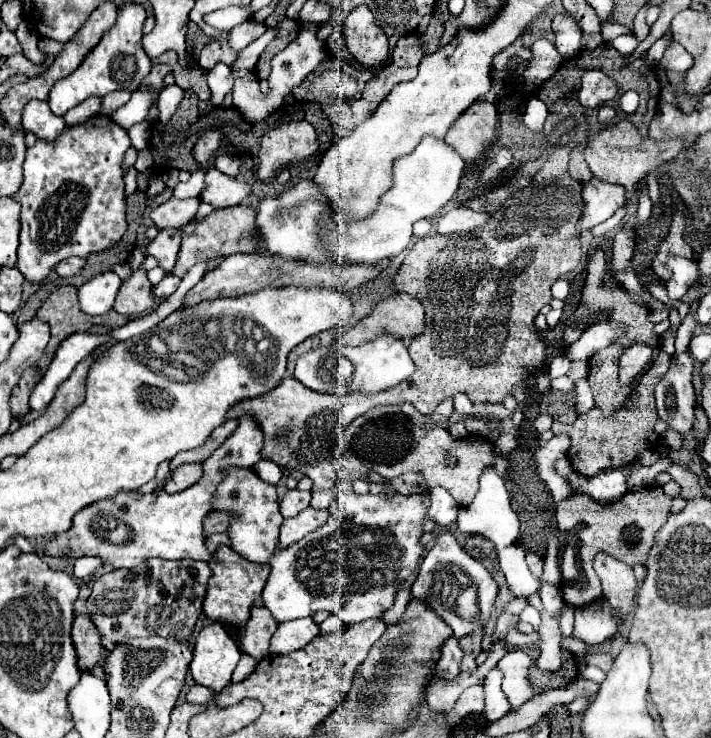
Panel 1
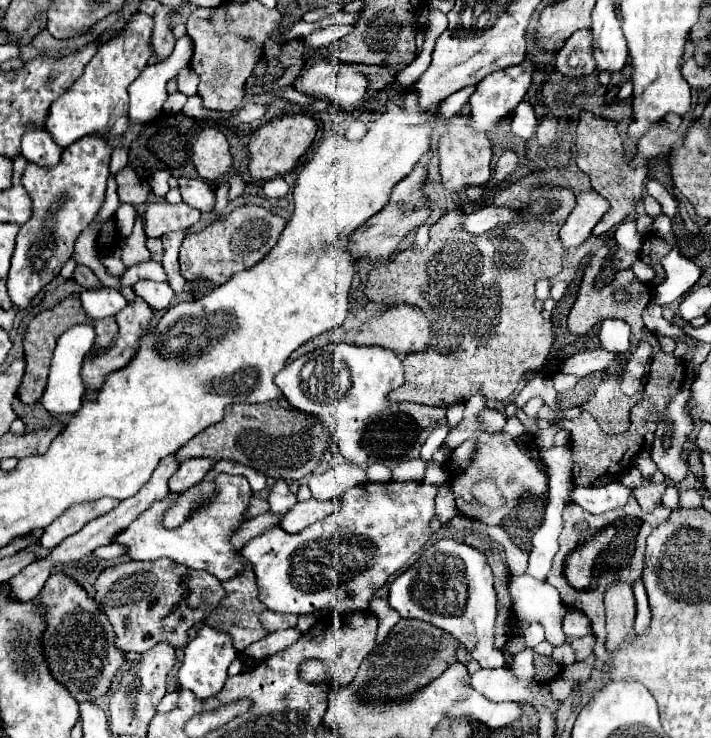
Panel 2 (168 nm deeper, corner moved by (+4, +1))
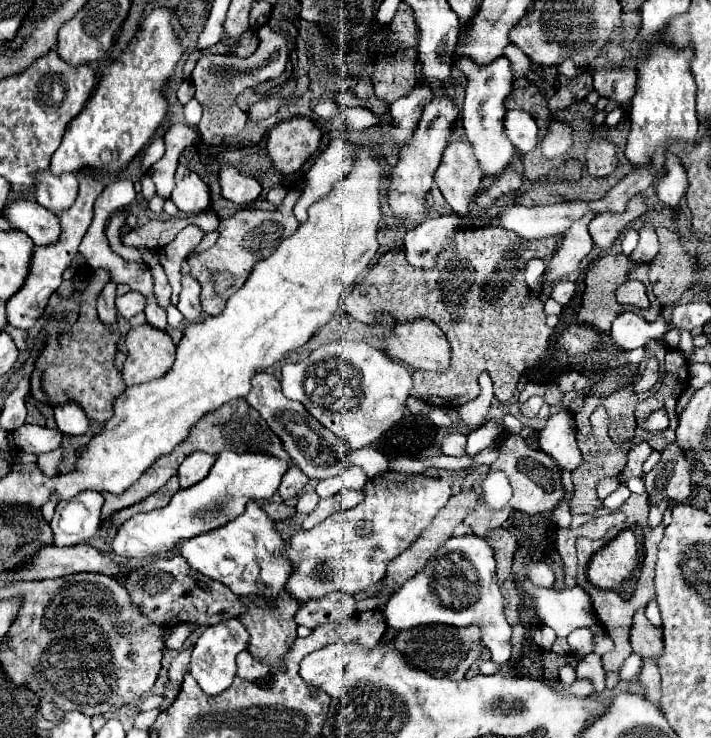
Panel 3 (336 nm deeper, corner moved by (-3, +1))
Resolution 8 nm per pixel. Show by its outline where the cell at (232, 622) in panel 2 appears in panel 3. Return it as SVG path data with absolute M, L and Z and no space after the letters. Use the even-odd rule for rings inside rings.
M285 592L277 598L275 604L267 604L267 606L257 606L255 602L251 602L251 598L243 598L243 602L247 604L247 612L241 614L239 620L249 632L247 650L259 660L269 660L271 672L275 672L279 668L281 656L287 652L287 646L291 646L291 642L297 638L297 624L293 622L293 614L299 608L299 604L293 598L289 598Z

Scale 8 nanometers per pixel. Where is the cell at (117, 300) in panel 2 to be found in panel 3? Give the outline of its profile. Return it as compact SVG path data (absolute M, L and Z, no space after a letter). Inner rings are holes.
M127 292L125 296L117 296L117 302L115 302L115 308L117 308L117 314L123 316L123 318L133 318L137 312L141 312L145 308L145 298L143 294L139 292Z

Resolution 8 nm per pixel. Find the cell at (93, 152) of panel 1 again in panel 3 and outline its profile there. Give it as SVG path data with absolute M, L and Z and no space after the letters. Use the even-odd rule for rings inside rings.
M79 170L75 176L79 180L79 194L77 194L77 200L71 208L57 214L59 224L61 224L59 240L55 244L49 244L49 246L35 246L33 248L27 280L25 280L23 288L17 294L13 294L11 300L7 302L7 322L15 328L29 330L37 322L37 318L43 314L49 296L61 286L61 282L63 282L61 276L71 266L71 260L75 258L77 248L79 248L79 244L81 244L81 240L83 240L91 220L93 220L93 204L105 186L101 180L97 180L99 174L95 170Z

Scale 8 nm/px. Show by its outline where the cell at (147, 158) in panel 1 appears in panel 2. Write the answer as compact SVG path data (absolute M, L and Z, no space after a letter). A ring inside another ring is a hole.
M126 166L118 174L116 184L118 184L120 204L144 204L146 198L148 198L148 194L152 191L149 183L140 180L130 166Z

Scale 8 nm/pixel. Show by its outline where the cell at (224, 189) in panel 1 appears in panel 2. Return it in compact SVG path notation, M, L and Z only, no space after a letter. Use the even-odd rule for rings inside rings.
M178 178L178 188L182 202L200 212L212 212L214 208L214 190L200 178Z

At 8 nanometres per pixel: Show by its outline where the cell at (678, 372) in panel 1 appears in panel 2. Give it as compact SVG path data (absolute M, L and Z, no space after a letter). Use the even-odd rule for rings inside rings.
M680 390L672 396L666 414L660 416L656 440L650 450L650 458L656 468L672 482L682 482L688 474L688 464L684 460L684 444L692 432L692 418L686 414L686 402L690 398L688 390Z

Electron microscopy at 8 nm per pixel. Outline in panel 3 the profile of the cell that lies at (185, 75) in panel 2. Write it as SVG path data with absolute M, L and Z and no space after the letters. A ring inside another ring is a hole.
M193 98L191 102L185 104L185 120L187 120L189 126L195 126L195 124L199 122L199 118L201 118L201 106L199 106L199 102Z

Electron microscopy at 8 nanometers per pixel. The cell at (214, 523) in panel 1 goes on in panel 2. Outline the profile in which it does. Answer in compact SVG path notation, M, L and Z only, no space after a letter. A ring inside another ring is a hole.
M252 496L252 498L250 498L250 506L248 506L248 518L254 518L254 516L264 514L264 512L268 512L268 510L270 510L270 506L268 506L268 502L266 502L264 498L256 498L256 496Z

